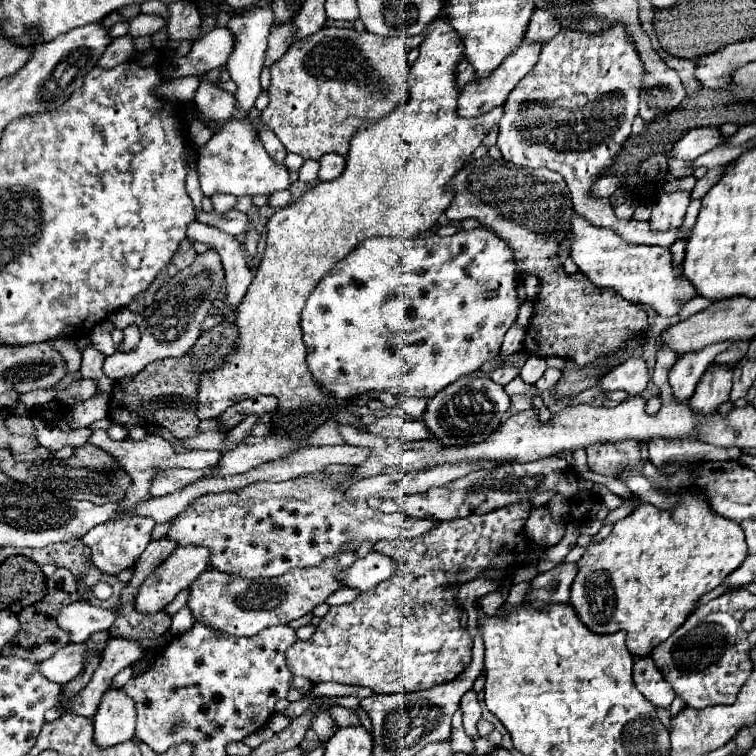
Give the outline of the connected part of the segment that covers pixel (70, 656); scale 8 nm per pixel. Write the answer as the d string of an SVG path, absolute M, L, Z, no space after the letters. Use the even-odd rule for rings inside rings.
M68 644L66 648L58 650L52 658L44 660L42 664L38 664L38 670L50 682L66 684L72 678L76 678L76 674L82 670L82 666L84 666L82 652L84 652L82 644Z

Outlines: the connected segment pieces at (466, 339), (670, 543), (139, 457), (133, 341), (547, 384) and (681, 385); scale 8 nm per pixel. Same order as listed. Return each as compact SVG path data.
M474 228L474 230L460 230L454 236L426 236L426 238L410 238L410 240L400 240L394 236L376 236L376 238L366 238L360 242L344 260L340 260L316 286L316 290L310 294L306 300L306 306L302 310L302 340L306 344L306 362L312 372L312 376L324 384L328 390L332 390L338 398L350 400L354 396L360 396L368 390L380 390L380 392L392 392L396 396L422 396L430 398L444 386L452 384L454 380L476 372L488 358L496 356L502 346L502 338L506 330L512 326L516 320L516 266L514 266L514 256L512 250L504 240L500 240L494 232L486 228Z
M682 488L676 496L678 500L672 510L660 510L642 502L632 514L618 520L600 544L588 544L586 554L578 560L580 572L572 584L570 596L574 610L592 632L612 634L626 630L626 646L634 658L648 656L654 646L664 642L688 618L694 602L720 586L748 556L742 526L724 516L716 516L704 492Z
M86 426L86 430L90 430L92 434L88 436L88 444L94 444L94 446L100 446L104 448L106 452L112 452L114 456L118 456L124 464L124 470L130 474L132 478L132 488L128 490L126 498L124 498L124 504L134 504L134 502L144 502L150 498L148 494L148 486L150 486L150 480L166 470L166 468L206 468L206 466L214 466L220 458L218 452L206 452L206 450L198 450L198 452L188 452L188 454L176 454L168 442L160 436L150 436L146 440L140 440L140 442L134 442L134 440L126 440L126 442L112 442L108 436L106 436L106 430L102 428L94 428L94 426Z
M128 326L128 328L124 330L124 342L118 344L116 348L122 350L122 352L126 352L130 346L136 346L138 340L140 340L140 332L138 332L138 328L136 328L136 326Z
M546 368L546 372L544 372L544 376L536 382L536 388L538 390L548 390L548 388L554 388L556 384L558 384L558 380L560 380L560 370L556 370L556 368Z
M722 342L722 344L706 346L700 352L682 354L670 370L670 386L672 386L674 396L678 400L688 400L694 394L694 388L696 388L700 376L704 374L704 370L710 366L710 362L714 362L716 354L720 354L728 346L730 346L730 342Z

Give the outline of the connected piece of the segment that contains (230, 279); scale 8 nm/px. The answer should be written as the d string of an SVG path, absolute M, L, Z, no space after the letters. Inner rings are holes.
M194 220L188 226L188 238L196 240L196 242L208 242L212 244L218 254L222 256L222 264L226 270L226 294L228 294L228 304L238 306L252 282L252 272L246 264L244 258L244 244L240 244L234 236L202 224L198 220Z

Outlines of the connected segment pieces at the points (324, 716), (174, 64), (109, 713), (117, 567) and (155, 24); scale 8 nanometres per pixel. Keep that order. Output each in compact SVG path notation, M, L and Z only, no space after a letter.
M320 712L318 718L314 718L312 730L318 734L320 742L328 742L330 736L334 736L334 722L332 722L332 718L328 716L328 712Z
M214 28L198 42L192 44L192 50L184 58L172 58L170 64L160 66L162 76L180 78L180 76L198 76L198 72L208 72L212 68L224 66L234 50L234 34L228 28Z
M108 688L100 700L94 716L94 740L98 746L108 748L132 740L136 726L134 700L122 688Z
M124 516L120 520L110 520L108 524L98 524L96 528L90 528L84 536L82 542L92 550L92 564L106 572L106 574L118 574L120 570L130 568L140 554L144 552L146 544L152 538L152 528L154 528L152 518L140 518L140 516Z
M138 14L136 18L132 18L132 22L130 22L130 30L128 30L128 32L130 32L134 38L136 38L136 36L144 36L144 34L152 36L154 32L166 28L166 24L168 24L168 20L166 20L164 16Z

